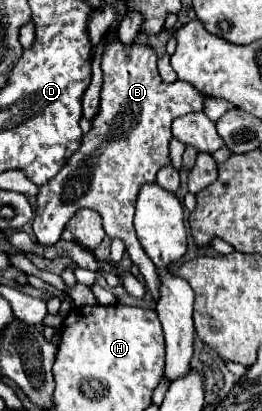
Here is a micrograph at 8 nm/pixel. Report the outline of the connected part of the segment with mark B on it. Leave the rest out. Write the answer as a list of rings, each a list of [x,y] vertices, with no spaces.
[[[109,28],[103,36],[105,48],[101,56],[103,86],[99,112],[91,120],[91,130],[83,134],[79,150],[69,158],[67,166],[59,170],[47,186],[39,186],[37,212],[33,220],[33,232],[39,244],[53,244],[59,240],[67,220],[81,208],[91,208],[101,214],[103,228],[109,238],[121,238],[135,266],[145,276],[147,290],[159,298],[159,278],[151,258],[147,258],[135,228],[133,210],[139,188],[155,182],[159,168],[171,164],[169,142],[173,140],[171,122],[177,116],[203,112],[205,96],[189,82],[167,84],[157,72],[157,54],[143,44],[125,46],[117,38],[117,30]]]

